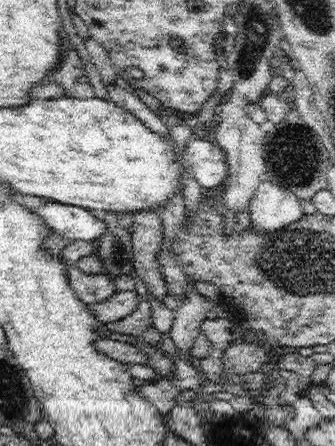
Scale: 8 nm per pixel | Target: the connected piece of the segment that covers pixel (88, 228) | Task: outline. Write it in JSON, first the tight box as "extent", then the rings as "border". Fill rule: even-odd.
{"extent":[34,198,106,243],"border":[[[42,198],[34,211],[44,219],[48,230],[62,233],[68,242],[87,240],[96,243],[106,232],[106,223],[80,206]]]}

